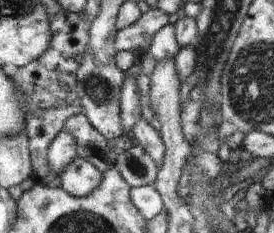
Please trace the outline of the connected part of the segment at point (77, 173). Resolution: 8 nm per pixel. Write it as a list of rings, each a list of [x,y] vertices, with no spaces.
[[[76,155],[60,171],[59,187],[69,195],[82,198],[88,196],[101,183],[102,175],[93,164]]]

